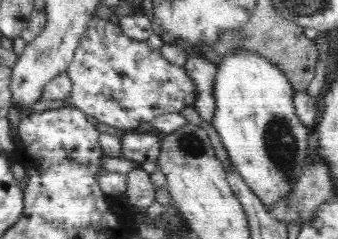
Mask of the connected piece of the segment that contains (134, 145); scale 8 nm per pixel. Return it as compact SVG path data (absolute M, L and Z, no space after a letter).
M144 128L142 130L128 130L121 136L121 155L137 162L139 166L144 162L157 162L160 154L161 136Z

